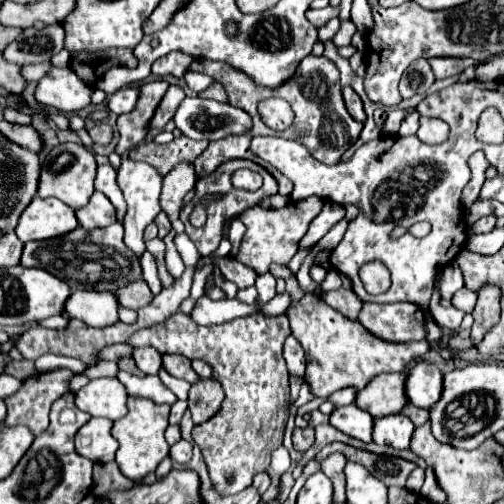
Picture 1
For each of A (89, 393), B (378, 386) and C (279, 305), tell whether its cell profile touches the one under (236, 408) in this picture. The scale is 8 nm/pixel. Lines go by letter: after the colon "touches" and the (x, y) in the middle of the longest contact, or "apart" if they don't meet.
A: apart
B: apart
C: touches (270, 315)

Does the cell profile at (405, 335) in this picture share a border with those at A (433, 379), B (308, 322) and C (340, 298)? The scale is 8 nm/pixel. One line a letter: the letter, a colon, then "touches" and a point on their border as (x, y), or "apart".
A: apart
B: touches (382, 338)
C: touches (359, 311)

